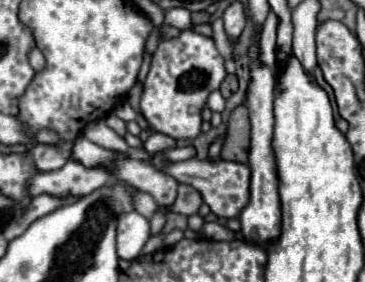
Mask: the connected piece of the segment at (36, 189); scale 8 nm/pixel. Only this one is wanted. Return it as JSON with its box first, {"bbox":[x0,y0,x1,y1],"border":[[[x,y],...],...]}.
{"bbox":[27,161,113,197],"border":[[[67,161],[61,169],[49,173],[35,173],[27,181],[29,197],[39,197],[43,193],[51,197],[85,197],[109,183],[113,177],[109,173],[101,173],[101,169],[85,169],[77,165],[77,161]]]}

